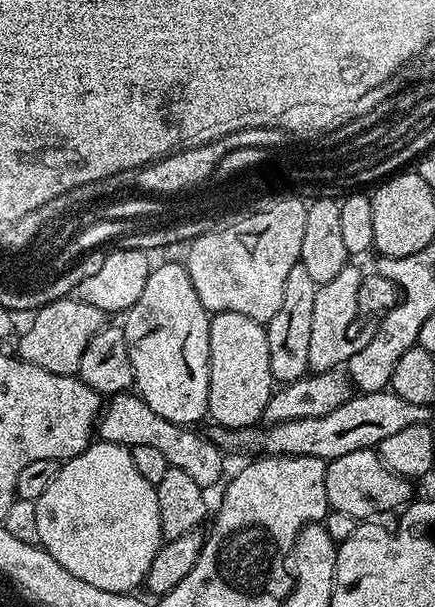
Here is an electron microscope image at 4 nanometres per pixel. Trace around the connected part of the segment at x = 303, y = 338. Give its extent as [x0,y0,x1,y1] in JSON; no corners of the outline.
[266,262,318,384]

